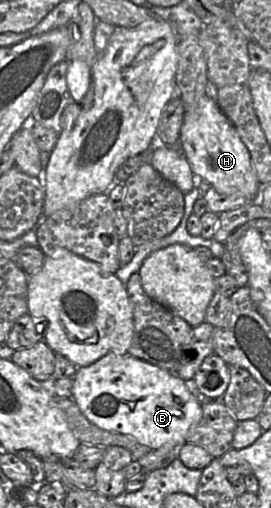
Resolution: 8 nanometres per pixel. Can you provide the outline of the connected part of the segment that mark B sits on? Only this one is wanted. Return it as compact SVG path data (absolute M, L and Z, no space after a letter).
M109 351L91 365L78 367L73 381L72 399L88 420L102 429L131 435L151 449L183 446L189 429L203 415L201 402L188 389L185 380L129 353L120 355Z

